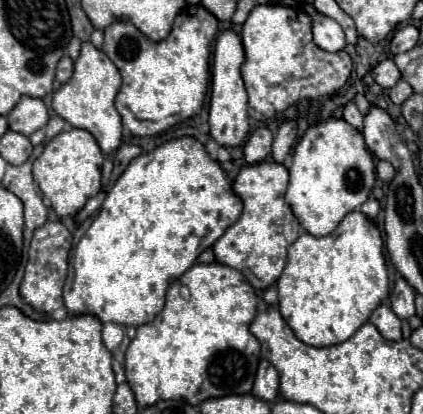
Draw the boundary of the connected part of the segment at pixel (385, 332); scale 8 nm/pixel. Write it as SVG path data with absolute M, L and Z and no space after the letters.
M379 305L373 311L373 315L369 317L369 321L379 329L379 333L385 339L389 339L389 341L401 339L401 319L387 305Z

